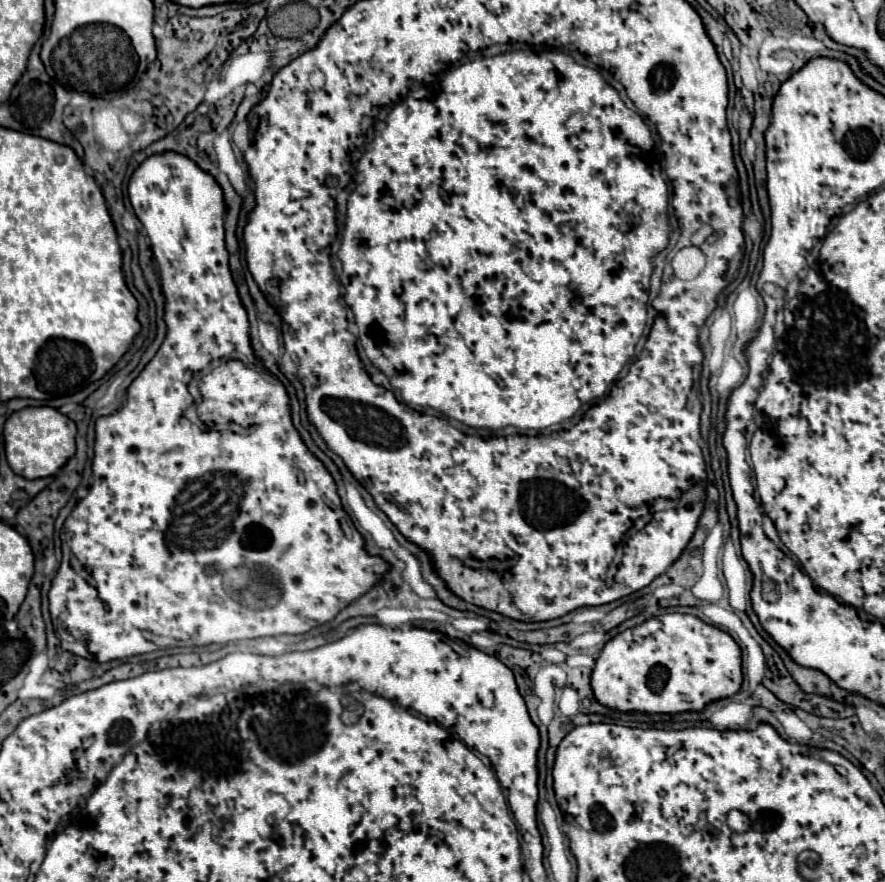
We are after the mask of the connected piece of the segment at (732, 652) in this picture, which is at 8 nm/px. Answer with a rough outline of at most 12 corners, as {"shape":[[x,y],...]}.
{"shape":[[689,614],[617,634],[599,704],[701,712],[737,694],[737,642]]}

